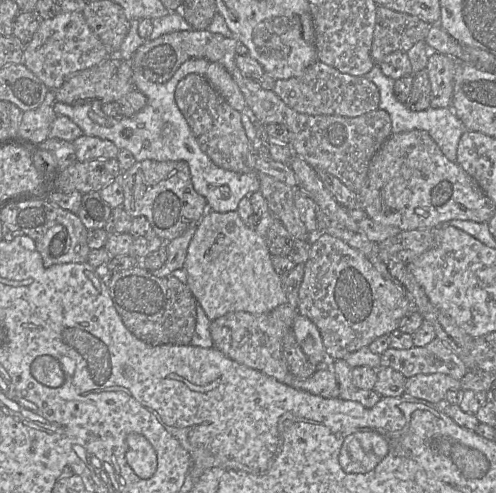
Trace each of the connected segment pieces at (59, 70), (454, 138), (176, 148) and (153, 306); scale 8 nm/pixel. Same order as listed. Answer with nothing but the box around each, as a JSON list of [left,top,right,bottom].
[[22,7,109,91],[364,65,467,162],[53,59,260,213],[107,264,197,346]]

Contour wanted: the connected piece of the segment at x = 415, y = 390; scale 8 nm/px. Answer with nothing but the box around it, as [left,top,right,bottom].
[405,374,460,404]

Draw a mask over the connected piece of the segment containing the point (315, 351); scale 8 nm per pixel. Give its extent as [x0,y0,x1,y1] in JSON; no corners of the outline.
[291,314,328,366]

